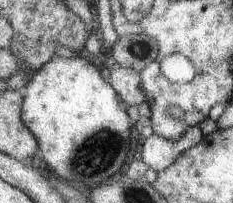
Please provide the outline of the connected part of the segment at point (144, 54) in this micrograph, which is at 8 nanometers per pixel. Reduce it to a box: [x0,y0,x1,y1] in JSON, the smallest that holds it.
[111,34,160,72]

